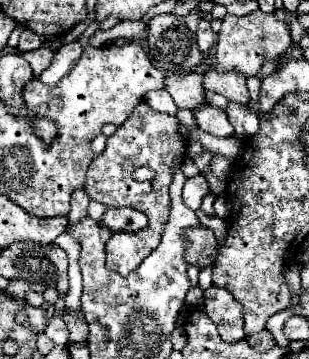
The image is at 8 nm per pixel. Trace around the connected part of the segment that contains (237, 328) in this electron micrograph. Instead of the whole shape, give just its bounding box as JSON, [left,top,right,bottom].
[203,285,245,343]

